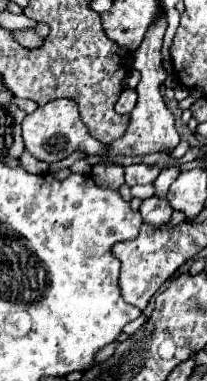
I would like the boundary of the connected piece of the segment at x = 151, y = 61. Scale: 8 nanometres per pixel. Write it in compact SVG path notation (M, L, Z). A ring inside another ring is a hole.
M160 18L160 26L156 26L156 30L152 30L152 34L148 34L148 38L144 38L140 48L134 52L132 66L142 76L140 84L136 86L138 104L130 112L130 124L128 124L124 138L120 138L118 142L108 146L108 156L134 156L134 154L150 154L150 152L162 152L162 150L170 152L180 142L180 136L174 128L174 114L166 108L164 96L160 94L160 86L168 76L168 72L162 68L162 60L160 60L160 46L162 46L164 30L166 30L166 18Z

